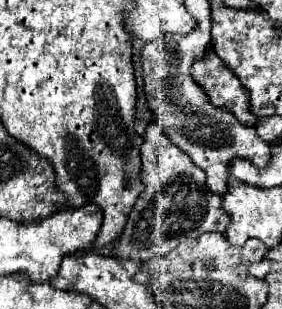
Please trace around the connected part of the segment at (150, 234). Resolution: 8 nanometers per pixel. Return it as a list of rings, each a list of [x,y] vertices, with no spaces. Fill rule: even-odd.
[[[160,122],[148,124],[146,136],[144,136],[144,144],[142,144],[142,184],[144,184],[144,190],[138,196],[132,210],[128,212],[124,232],[120,234],[120,238],[112,246],[106,246],[102,250],[104,256],[148,262],[150,258],[168,254],[186,238],[196,238],[196,236],[202,236],[204,232],[226,232],[228,230],[230,218],[222,210],[220,196],[216,196],[208,190],[204,172],[190,160],[190,156],[186,152],[182,152],[178,146],[174,146],[170,142],[166,130],[160,126]]]

